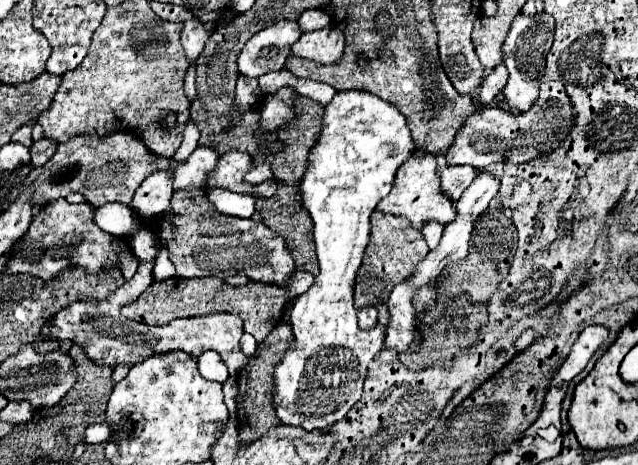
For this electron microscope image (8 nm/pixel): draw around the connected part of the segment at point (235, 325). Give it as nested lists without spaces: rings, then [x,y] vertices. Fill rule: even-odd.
[[[145,228],[137,230],[137,234],[131,238],[131,248],[135,248],[135,254],[139,254],[139,258],[141,258],[137,274],[131,280],[127,280],[121,288],[111,292],[111,296],[107,296],[101,302],[87,300],[87,302],[69,304],[67,308],[63,308],[53,320],[51,338],[61,338],[61,340],[71,340],[71,342],[81,344],[87,352],[87,356],[95,364],[103,364],[103,366],[117,366],[121,362],[127,362],[129,366],[133,366],[147,356],[173,352],[173,350],[183,350],[191,358],[197,358],[205,350],[215,350],[221,354],[221,358],[228,368],[229,376],[237,376],[247,364],[247,356],[239,348],[239,340],[243,336],[243,322],[239,316],[227,314],[227,312],[215,312],[215,314],[207,314],[207,316],[183,318],[177,322],[169,322],[165,326],[145,326],[139,322],[131,322],[119,314],[119,310],[125,304],[131,304],[131,300],[135,300],[135,296],[143,294],[143,290],[153,284],[151,266],[153,266],[155,254],[157,254],[153,232],[149,232]]]

